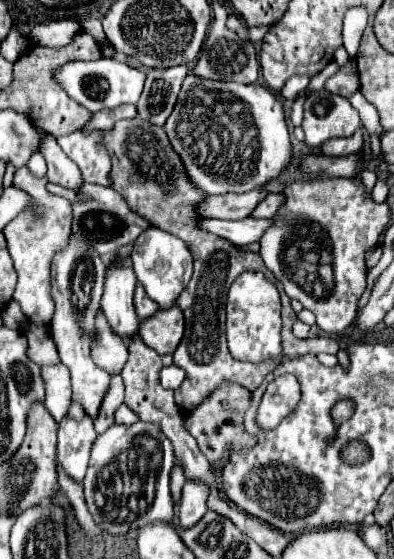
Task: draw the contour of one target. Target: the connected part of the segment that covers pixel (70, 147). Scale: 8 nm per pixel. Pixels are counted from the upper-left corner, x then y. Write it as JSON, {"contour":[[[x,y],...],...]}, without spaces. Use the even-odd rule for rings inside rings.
{"contour":[[[75,131],[71,135],[59,137],[57,143],[65,151],[65,155],[71,161],[75,161],[78,168],[81,169],[87,183],[105,185],[105,181],[107,181],[105,175],[109,175],[111,161],[109,161],[107,151],[97,145],[97,139],[99,139],[99,133],[87,137],[81,131]]]}

